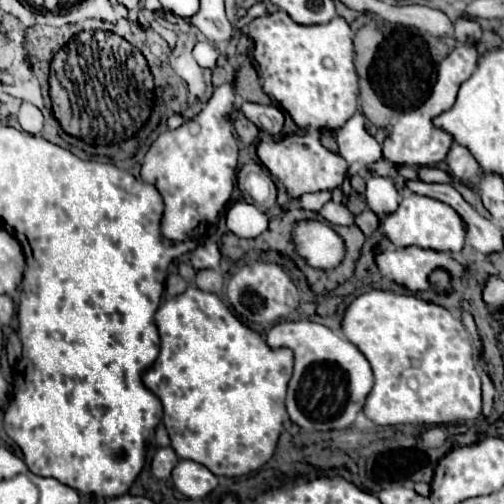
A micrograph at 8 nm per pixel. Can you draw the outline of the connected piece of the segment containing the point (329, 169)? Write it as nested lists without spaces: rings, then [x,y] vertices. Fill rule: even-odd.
[[[287,134],[273,142],[259,140],[257,142],[257,158],[269,170],[269,174],[285,186],[287,194],[293,200],[299,200],[307,192],[341,188],[343,180],[347,178],[347,170],[349,170],[347,160],[339,152],[327,150],[321,144],[319,134],[303,134],[303,136]]]

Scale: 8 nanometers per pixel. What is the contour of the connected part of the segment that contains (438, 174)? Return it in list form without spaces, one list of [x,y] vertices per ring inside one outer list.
[[[419,168],[419,180],[421,182],[453,182],[451,172],[441,168]]]

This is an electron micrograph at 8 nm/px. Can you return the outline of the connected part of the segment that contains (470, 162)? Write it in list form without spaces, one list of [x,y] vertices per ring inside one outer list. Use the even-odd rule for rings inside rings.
[[[453,144],[451,152],[447,156],[447,164],[455,178],[463,180],[467,186],[473,186],[473,182],[479,174],[479,162],[475,162],[475,156],[465,146]]]

